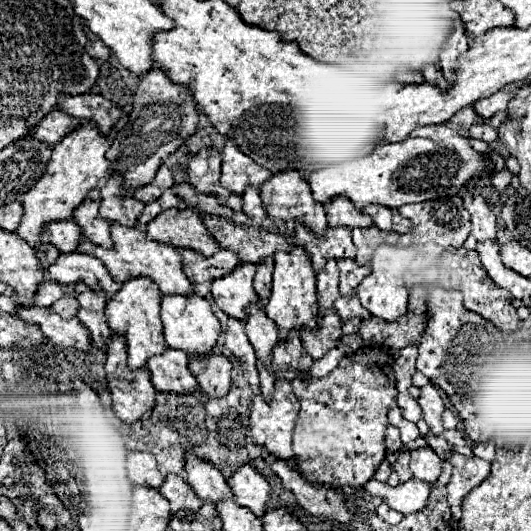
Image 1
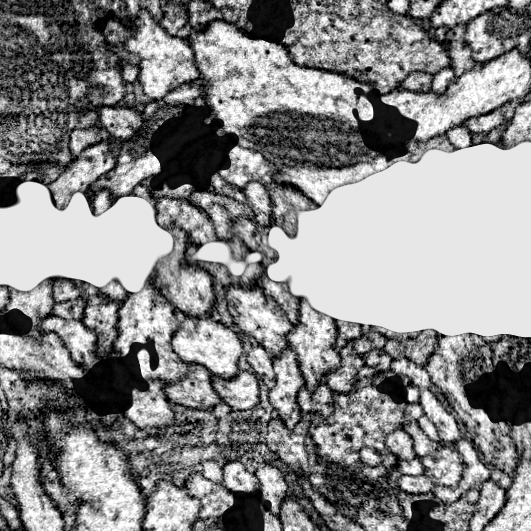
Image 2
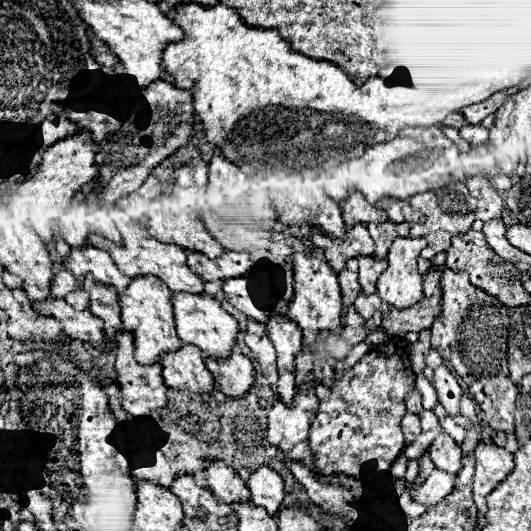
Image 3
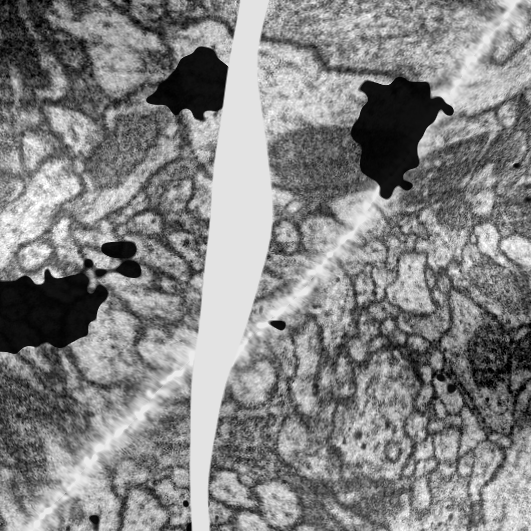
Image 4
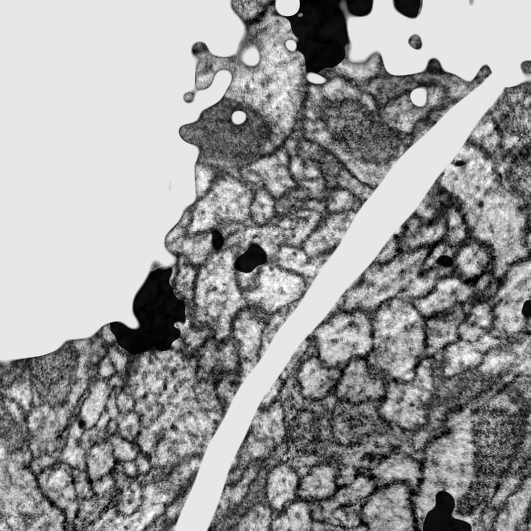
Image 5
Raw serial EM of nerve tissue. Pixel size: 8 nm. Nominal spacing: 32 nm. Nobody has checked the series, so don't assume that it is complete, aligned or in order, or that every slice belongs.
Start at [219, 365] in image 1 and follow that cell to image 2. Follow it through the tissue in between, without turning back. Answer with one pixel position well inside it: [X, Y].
[241, 393]

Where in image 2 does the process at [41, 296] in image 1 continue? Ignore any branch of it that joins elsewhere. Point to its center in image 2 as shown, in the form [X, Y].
[63, 291]

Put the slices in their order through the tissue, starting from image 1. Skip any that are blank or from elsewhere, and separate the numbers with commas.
1, 3, 5, 4, 2

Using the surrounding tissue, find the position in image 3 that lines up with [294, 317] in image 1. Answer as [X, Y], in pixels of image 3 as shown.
[317, 316]

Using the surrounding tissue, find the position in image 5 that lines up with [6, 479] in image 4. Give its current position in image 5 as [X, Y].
[525, 460]

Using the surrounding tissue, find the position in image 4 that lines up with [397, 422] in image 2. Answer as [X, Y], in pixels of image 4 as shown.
[413, 403]

